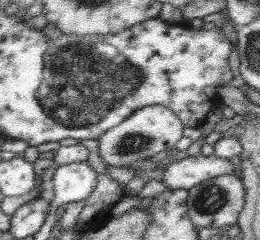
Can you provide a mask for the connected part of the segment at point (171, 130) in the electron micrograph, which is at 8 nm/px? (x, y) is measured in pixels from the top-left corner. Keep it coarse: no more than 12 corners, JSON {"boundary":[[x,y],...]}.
{"boundary":[[139,108],[97,138],[100,159],[129,167],[183,138],[170,108]]}

